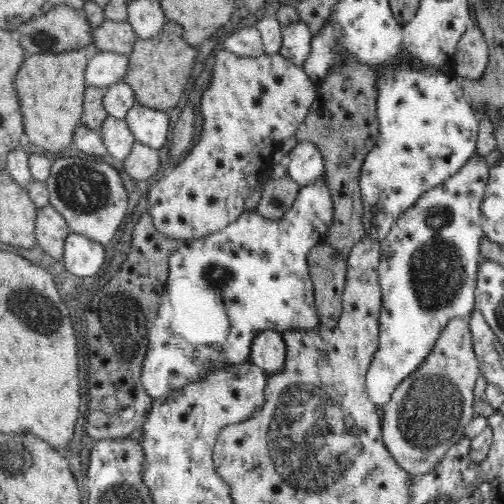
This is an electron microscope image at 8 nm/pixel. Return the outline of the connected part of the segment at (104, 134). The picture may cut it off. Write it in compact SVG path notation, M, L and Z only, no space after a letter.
M108 115L104 118L98 133L100 133L100 137L102 137L110 156L114 156L114 158L122 162L128 158L128 154L132 150L132 144L136 140L130 129L127 128L125 120Z

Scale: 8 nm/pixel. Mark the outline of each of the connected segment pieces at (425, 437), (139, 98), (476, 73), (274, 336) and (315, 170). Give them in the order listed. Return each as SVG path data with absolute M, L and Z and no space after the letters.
M461 317L450 319L443 327L434 346L418 370L404 378L395 388L391 399L384 405L384 418L382 418L382 432L386 440L386 449L403 472L410 473L412 479L424 476L436 467L448 450L465 437L466 426L474 418L474 387L479 375L479 362L473 349L473 340L468 320Z
M168 20L152 38L137 37L134 42L127 56L128 70L123 80L131 86L135 100L141 105L166 113L178 104L196 54L196 50L182 40L182 32L183 28L178 23Z
M468 28L459 40L458 50L451 57L453 74L459 79L480 79L489 61L489 50L482 29Z
M273 330L260 332L252 341L249 358L252 363L261 367L267 376L281 372L286 360L286 343L282 333Z
M298 142L287 155L287 175L301 186L306 186L325 172L324 157L312 142Z

